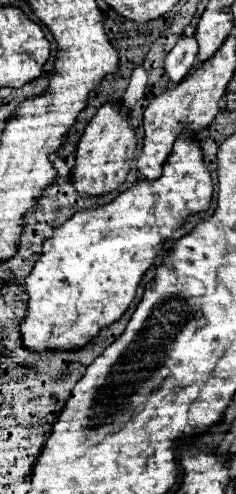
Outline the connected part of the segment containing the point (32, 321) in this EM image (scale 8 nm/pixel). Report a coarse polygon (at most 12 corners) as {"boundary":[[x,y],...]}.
{"boundary":[[199,140],[73,214],[25,280],[23,344],[119,320],[165,240],[211,202]]}

